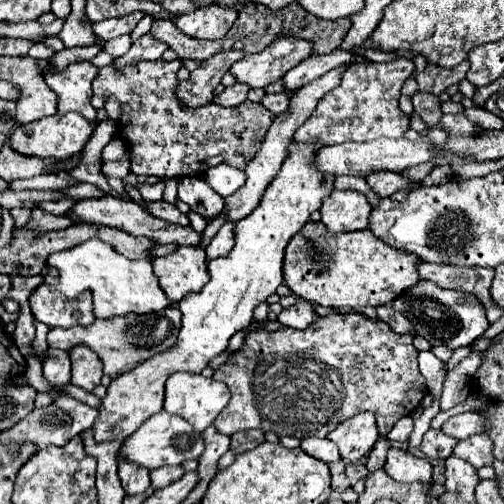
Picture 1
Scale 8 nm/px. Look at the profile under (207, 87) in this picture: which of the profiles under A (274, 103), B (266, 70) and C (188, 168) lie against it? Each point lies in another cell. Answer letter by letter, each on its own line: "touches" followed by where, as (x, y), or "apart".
A: apart
B: touches (235, 61)
C: touches (183, 104)

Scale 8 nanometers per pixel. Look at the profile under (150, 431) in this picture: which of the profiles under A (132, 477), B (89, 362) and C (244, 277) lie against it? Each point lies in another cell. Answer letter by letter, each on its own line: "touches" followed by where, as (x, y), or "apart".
A: touches (134, 463)
B: apart
C: touches (141, 424)

